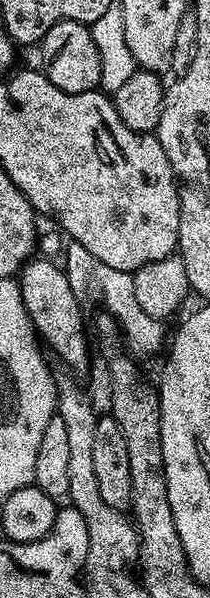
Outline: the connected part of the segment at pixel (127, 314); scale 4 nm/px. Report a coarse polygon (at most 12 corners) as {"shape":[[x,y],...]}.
{"shape":[[70,241],[72,291],[98,293],[135,358],[156,352],[167,326],[136,300],[133,273],[113,273]]}

